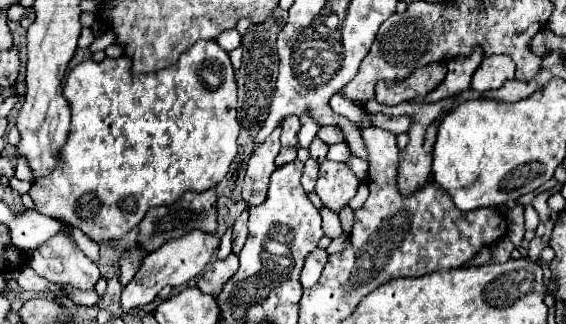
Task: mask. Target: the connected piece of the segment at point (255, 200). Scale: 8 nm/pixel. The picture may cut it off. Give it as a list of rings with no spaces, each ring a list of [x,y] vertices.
[[[275,128],[271,136],[265,142],[261,142],[249,158],[247,174],[243,180],[243,200],[249,206],[259,206],[267,196],[269,176],[275,170],[275,156],[281,150],[279,136],[281,136],[281,128]]]

